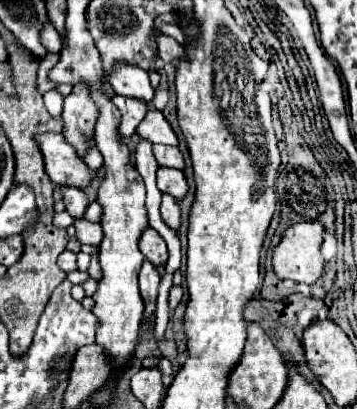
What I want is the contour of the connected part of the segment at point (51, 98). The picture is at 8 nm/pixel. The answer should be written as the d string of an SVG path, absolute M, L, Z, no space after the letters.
M52 89L52 91L44 93L44 101L46 101L46 107L50 109L50 113L52 113L54 117L62 113L62 101L64 101L64 95L62 95L60 91Z

